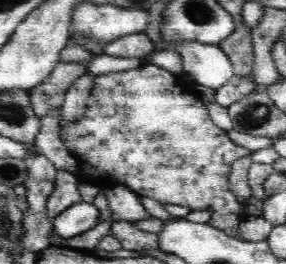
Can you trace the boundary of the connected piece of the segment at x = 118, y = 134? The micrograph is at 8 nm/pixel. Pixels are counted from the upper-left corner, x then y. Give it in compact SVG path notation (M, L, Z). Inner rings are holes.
M148 62L136 69L97 75L87 98L87 112L79 122L60 126L60 137L77 160L79 178L98 182L99 176L128 187L139 197L156 199L161 204L188 207L191 211L211 211L208 224L215 229L237 230L236 240L244 241L239 226L248 216L227 184L233 162L251 154L236 145L227 130L221 130L211 119L205 103L183 90L175 74Z

